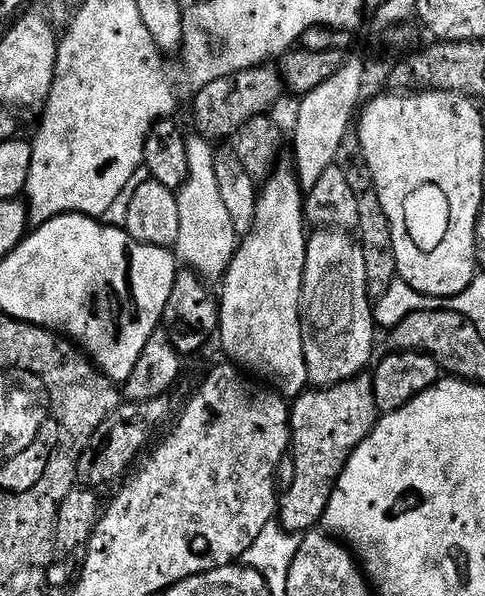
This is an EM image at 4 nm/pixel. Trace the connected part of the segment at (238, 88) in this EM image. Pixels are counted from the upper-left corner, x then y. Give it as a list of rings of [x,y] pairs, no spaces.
[[[266,64],[223,76],[200,87],[196,93],[193,98],[193,126],[197,129],[194,130],[196,137],[221,144],[221,141],[231,139],[253,117],[268,115],[272,106],[283,95],[283,85],[280,73],[272,65]]]

